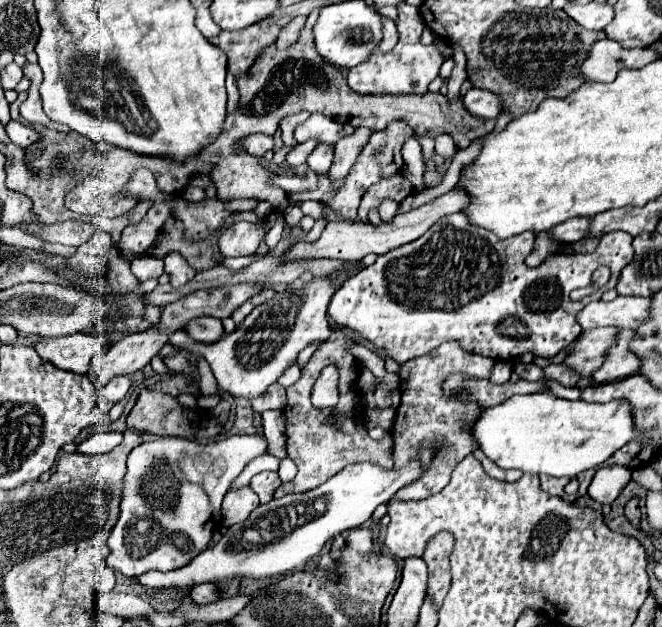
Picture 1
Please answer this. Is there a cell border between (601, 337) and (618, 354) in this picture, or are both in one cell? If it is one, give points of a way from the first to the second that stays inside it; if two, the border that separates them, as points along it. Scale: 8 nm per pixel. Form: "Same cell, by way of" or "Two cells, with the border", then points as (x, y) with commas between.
Two cells, with the border (590, 377), (596, 370), (602, 367), (608, 350), (611, 348), (611, 345), (614, 345), (620, 330)

